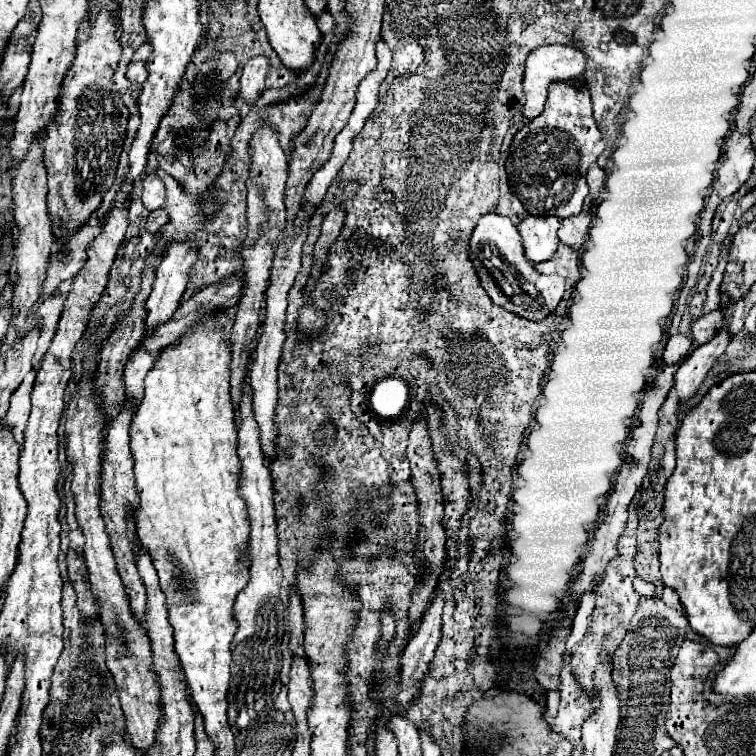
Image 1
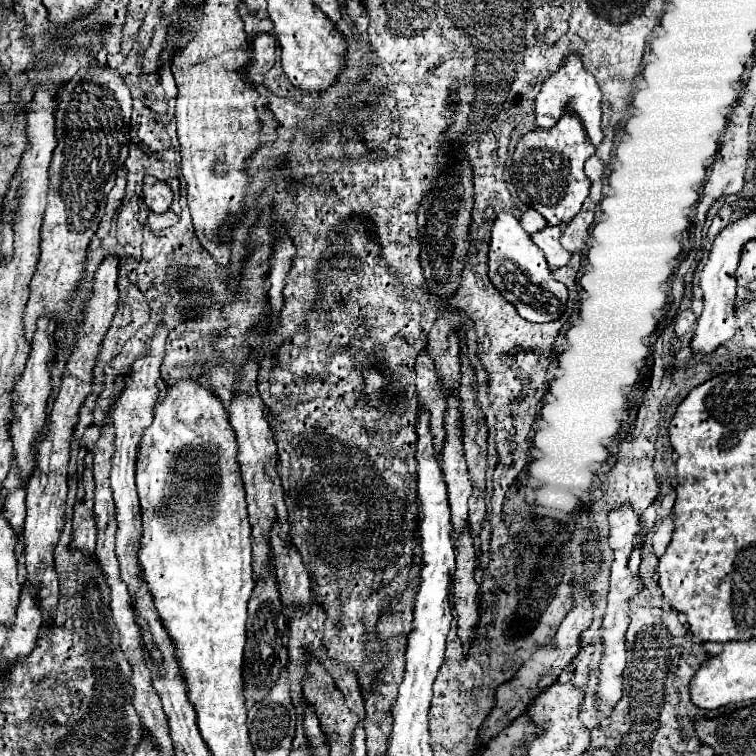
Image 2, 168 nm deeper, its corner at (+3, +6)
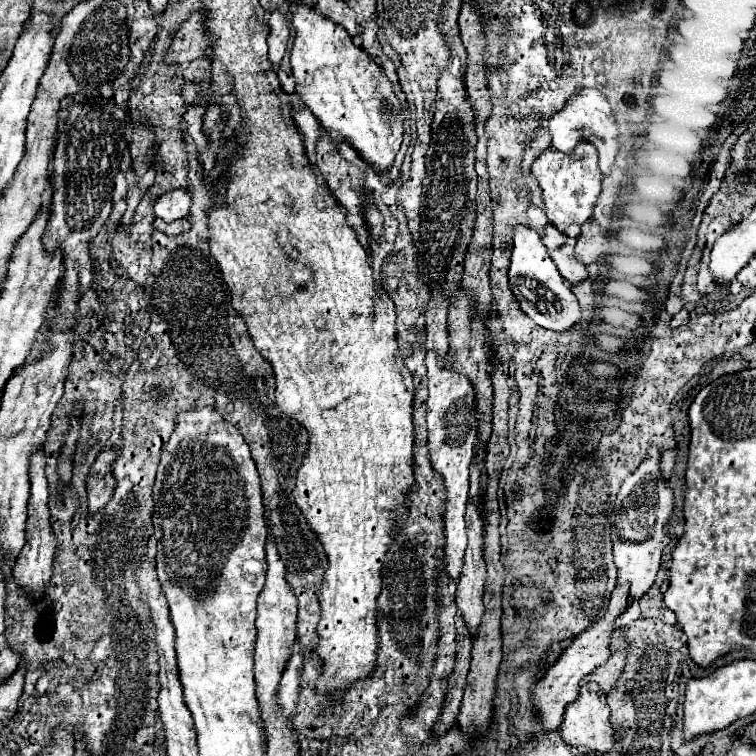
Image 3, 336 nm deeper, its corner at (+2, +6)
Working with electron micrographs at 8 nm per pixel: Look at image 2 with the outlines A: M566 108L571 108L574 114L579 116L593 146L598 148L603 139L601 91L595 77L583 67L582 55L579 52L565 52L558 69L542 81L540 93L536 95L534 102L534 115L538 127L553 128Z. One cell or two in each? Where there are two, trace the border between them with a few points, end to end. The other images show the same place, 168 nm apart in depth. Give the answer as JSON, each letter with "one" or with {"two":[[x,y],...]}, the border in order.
{"A":"one"}

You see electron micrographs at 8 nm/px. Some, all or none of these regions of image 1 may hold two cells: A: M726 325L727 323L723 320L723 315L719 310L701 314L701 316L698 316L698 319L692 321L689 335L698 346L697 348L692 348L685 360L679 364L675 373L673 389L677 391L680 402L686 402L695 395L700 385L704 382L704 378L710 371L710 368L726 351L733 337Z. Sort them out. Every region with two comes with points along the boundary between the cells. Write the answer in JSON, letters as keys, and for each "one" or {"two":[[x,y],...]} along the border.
{"A":{"two":[[726,326],[720,327],[705,342],[698,345]]}}

